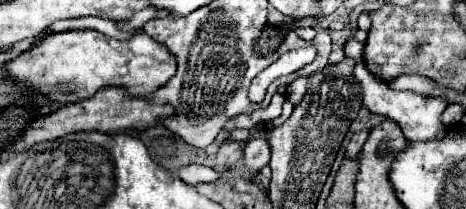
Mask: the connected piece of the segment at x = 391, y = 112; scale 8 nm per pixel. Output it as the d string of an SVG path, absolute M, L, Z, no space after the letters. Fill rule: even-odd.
M361 62L355 66L355 78L363 86L363 92L365 92L363 106L373 114L381 114L381 116L397 122L407 140L425 142L431 138L445 136L445 126L441 124L441 112L445 110L447 102L443 98L429 98L429 96L421 96L421 94L409 92L409 90L391 90L383 82L377 82L377 78L373 78L373 74L369 74L369 70L365 70L365 64L361 64Z

